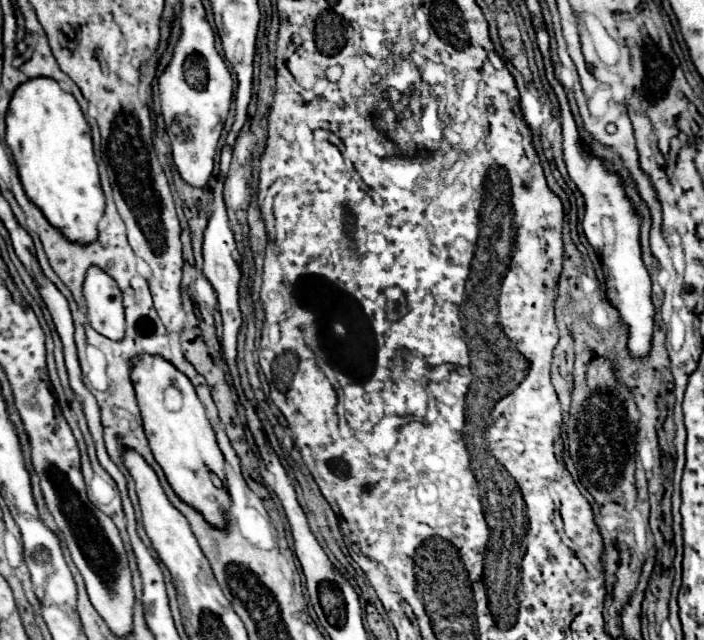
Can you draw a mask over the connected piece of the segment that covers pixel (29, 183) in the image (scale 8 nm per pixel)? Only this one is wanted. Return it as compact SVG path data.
M39 76L37 80L27 80L25 84L19 84L17 90L11 96L9 108L7 108L7 146L11 148L11 154L15 158L19 178L23 182L25 194L31 198L33 204L41 208L45 218L61 228L65 238L81 244L89 244L97 238L97 224L105 210L105 198L99 184L99 170L93 154L93 140L91 140L91 128L71 92L65 92L57 80L49 80L45 76Z

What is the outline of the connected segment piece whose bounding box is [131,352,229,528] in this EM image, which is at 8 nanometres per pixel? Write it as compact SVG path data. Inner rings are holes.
M143 352L141 356L133 358L131 364L131 382L135 386L137 394L137 404L141 408L141 418L143 418L143 428L149 440L149 446L153 450L155 460L163 468L169 484L173 486L175 494L199 510L203 518L215 526L215 528L225 528L227 526L227 512L229 512L229 494L227 488L215 488L209 472L215 472L223 482L225 482L225 460L223 454L217 446L215 432L205 416L205 406L199 402L193 384L189 378L173 368L163 356L153 356ZM175 386L183 394L183 406L177 412L171 412L163 404L163 392L165 388Z

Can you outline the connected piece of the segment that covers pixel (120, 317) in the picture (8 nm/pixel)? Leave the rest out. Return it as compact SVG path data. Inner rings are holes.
M89 266L83 282L87 322L103 336L121 340L125 334L125 314L117 282L101 268Z

